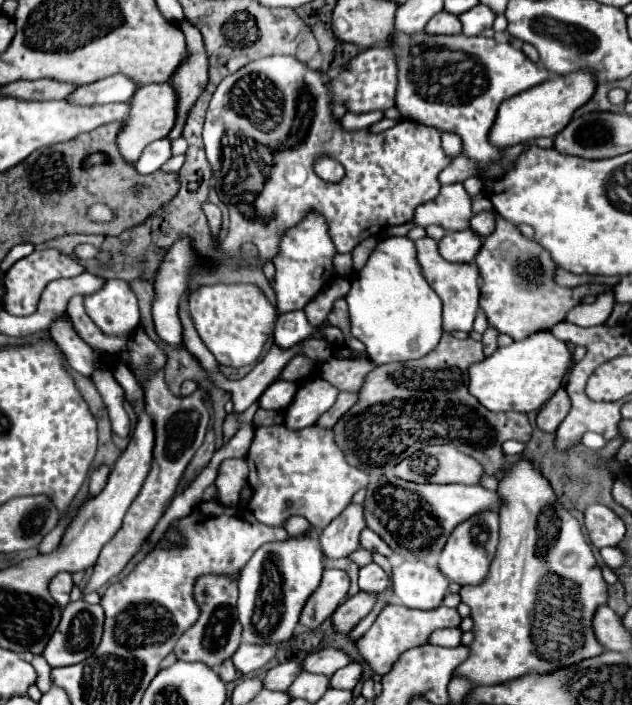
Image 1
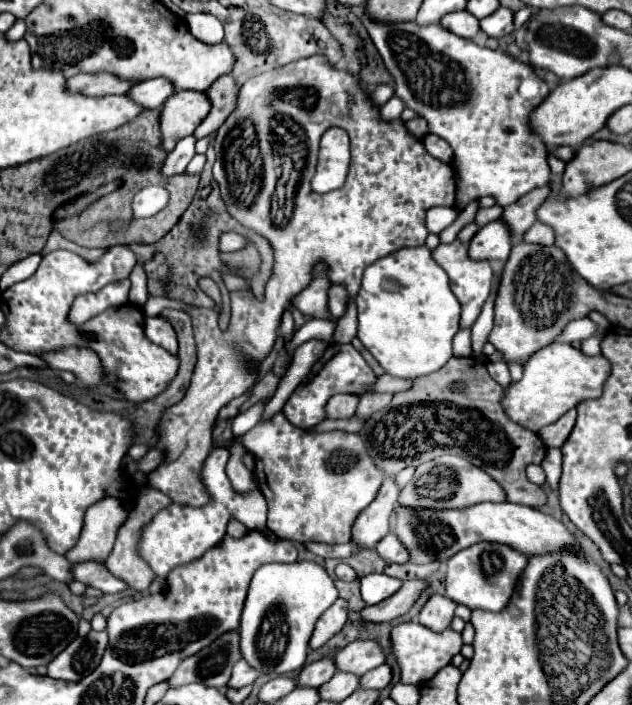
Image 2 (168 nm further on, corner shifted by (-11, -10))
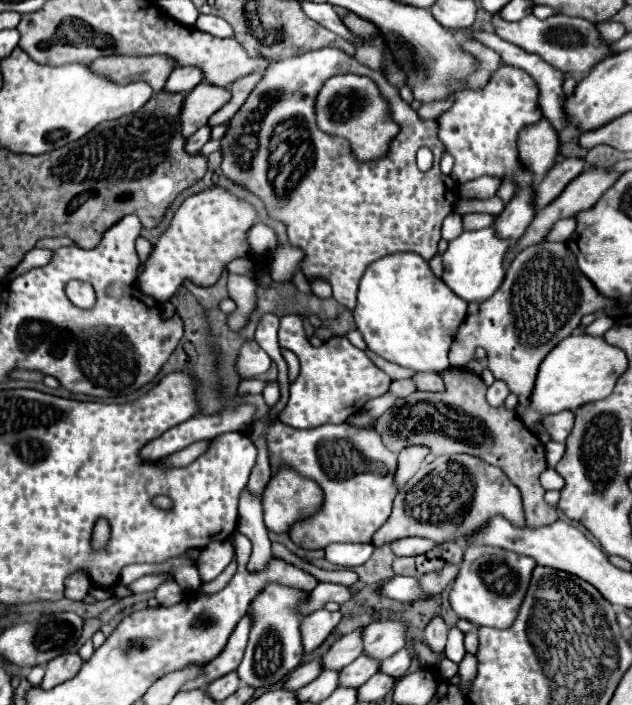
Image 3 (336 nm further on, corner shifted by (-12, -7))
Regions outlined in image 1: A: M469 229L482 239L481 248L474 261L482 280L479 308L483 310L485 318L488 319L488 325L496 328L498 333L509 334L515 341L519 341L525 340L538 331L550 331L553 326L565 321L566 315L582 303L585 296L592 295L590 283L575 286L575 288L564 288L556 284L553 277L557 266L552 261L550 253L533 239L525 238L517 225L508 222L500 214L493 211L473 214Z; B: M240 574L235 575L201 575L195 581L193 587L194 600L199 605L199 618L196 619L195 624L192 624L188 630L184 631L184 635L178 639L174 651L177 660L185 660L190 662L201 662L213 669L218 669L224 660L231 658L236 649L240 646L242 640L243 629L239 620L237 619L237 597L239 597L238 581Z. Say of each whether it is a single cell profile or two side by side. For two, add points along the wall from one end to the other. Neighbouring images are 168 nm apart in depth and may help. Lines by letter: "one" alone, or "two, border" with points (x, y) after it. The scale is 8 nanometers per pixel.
A: two, border (495, 213), (494, 228), (482, 239)
B: one

